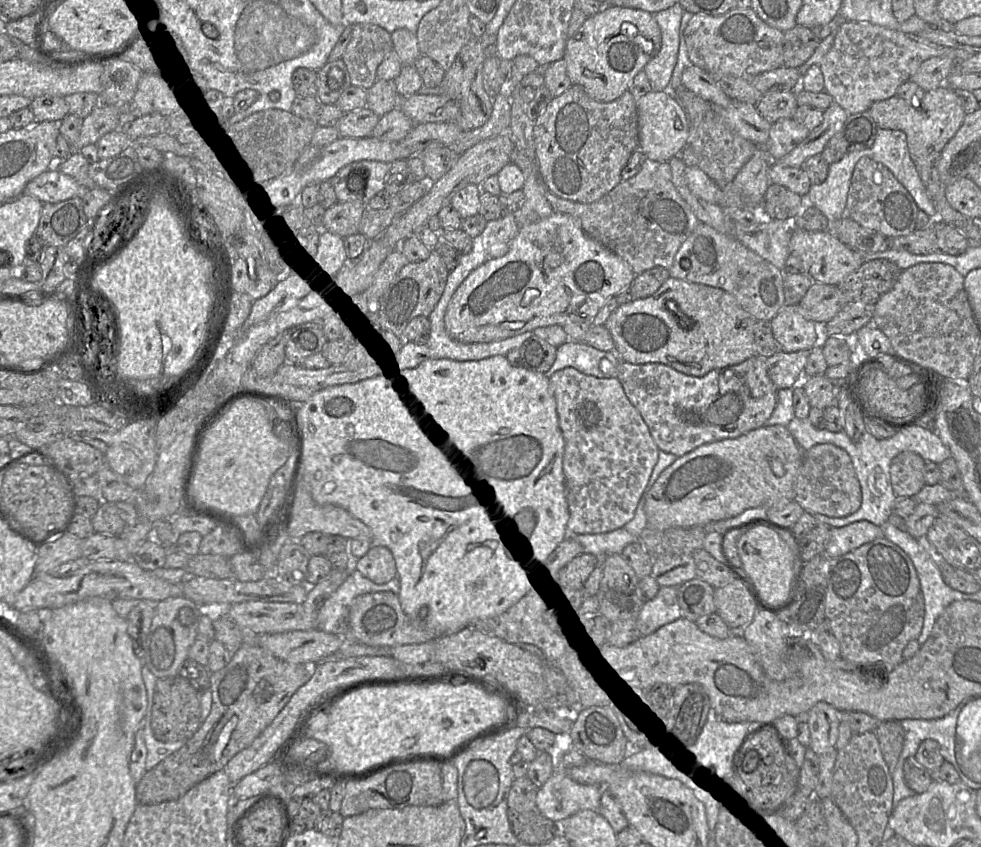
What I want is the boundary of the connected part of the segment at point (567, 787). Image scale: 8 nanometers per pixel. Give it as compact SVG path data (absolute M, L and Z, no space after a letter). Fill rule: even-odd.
M563 756L554 757L552 775L538 788L536 805L546 818L561 823L582 810L598 812L602 793L599 786L571 779L563 765Z

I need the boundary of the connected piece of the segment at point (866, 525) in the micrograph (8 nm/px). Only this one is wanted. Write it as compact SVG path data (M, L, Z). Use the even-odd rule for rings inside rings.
M857 521L840 528L832 527L823 554L827 558L837 558L882 537L882 528L868 521Z

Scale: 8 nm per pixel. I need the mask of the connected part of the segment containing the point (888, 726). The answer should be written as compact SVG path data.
M899 721L880 722L875 729L882 756L890 773L895 770L901 754L905 732Z

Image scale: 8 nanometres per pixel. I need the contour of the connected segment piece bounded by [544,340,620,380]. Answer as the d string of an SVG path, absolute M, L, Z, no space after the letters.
M567 341L561 346L557 347L557 356L553 366L544 373L550 380L552 375L565 367L573 367L578 371L586 374L592 375L599 378L606 378L606 373L601 372L599 364L603 358L607 358L616 368L618 368L620 364L620 358L617 353L614 351L602 351L597 348L594 348L584 342L577 341Z

